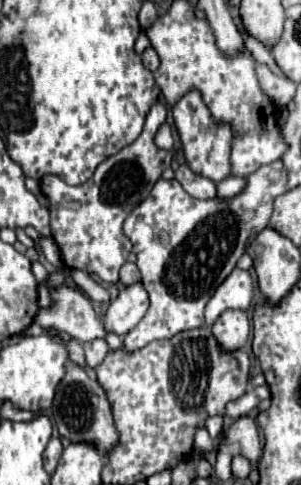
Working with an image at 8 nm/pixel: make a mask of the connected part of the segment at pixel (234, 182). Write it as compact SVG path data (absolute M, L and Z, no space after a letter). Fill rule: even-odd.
M231 175L231 177L223 179L223 181L219 181L219 185L217 185L217 195L219 195L221 199L229 199L229 197L235 197L243 187L245 187L245 179Z

